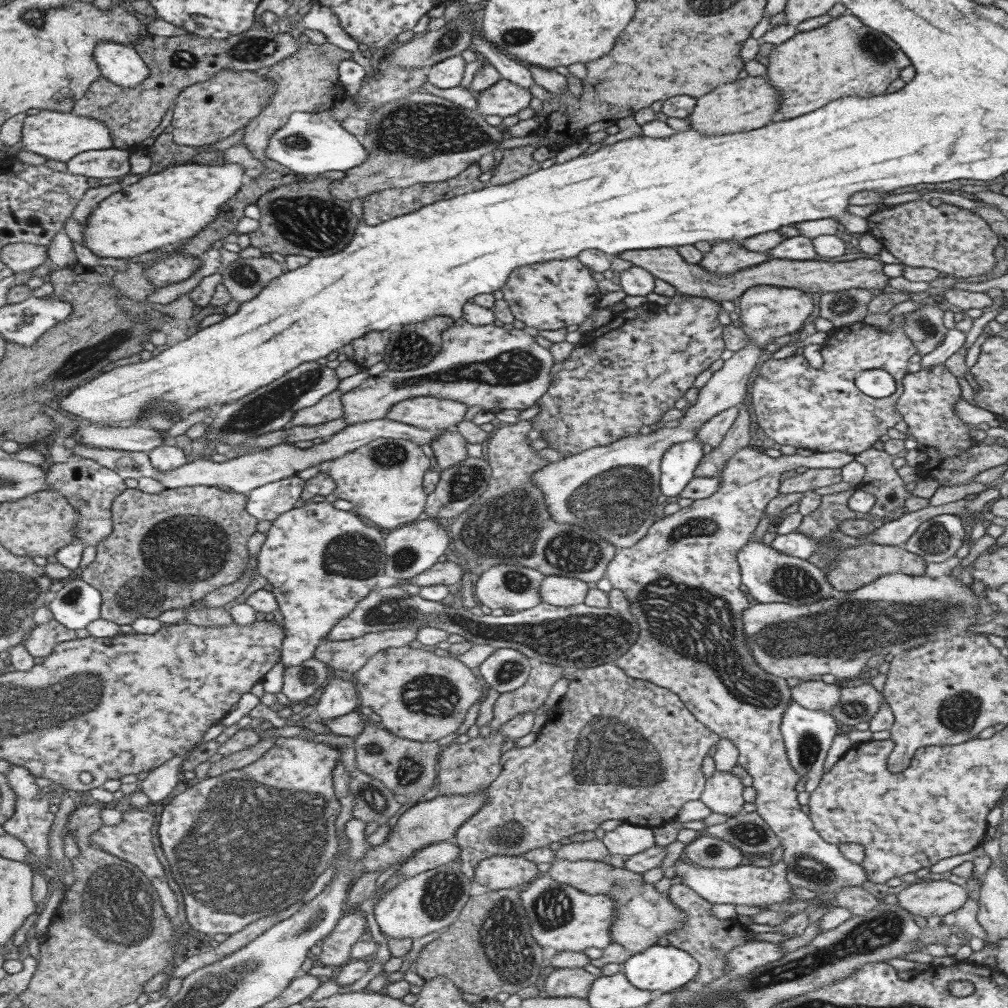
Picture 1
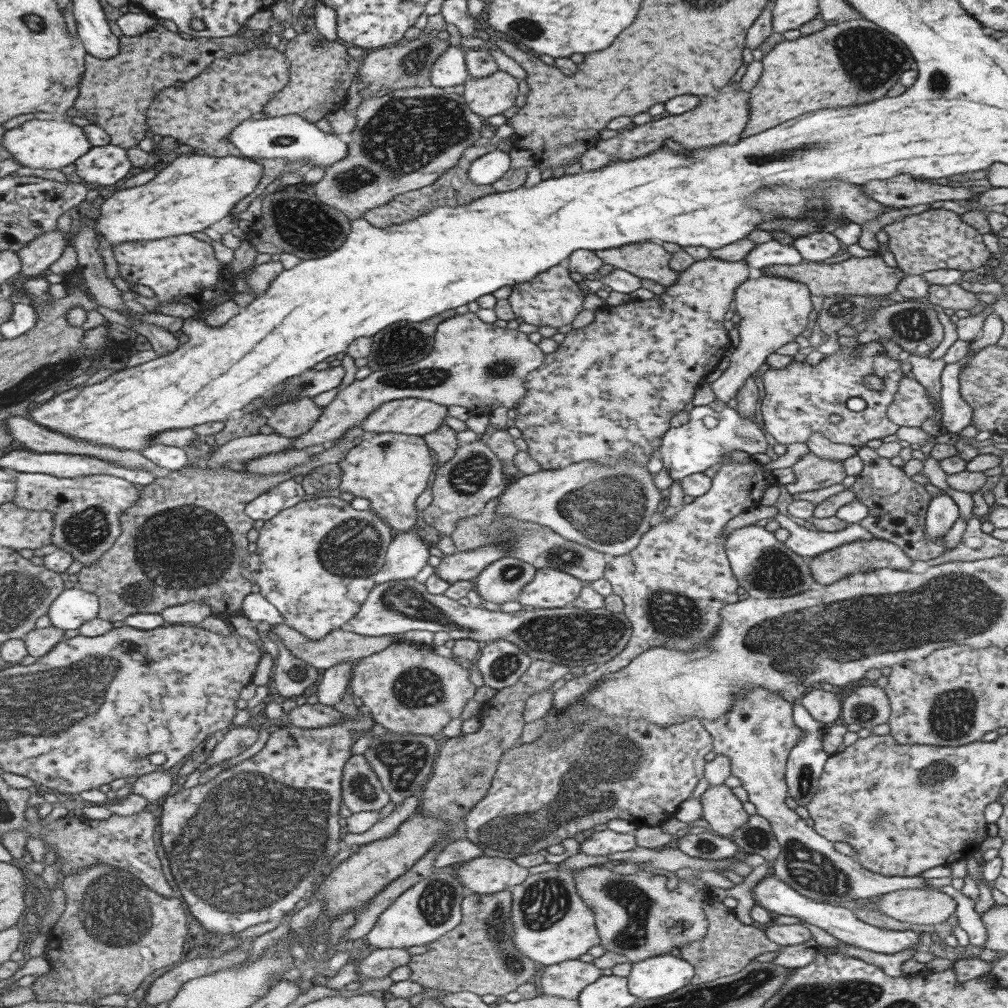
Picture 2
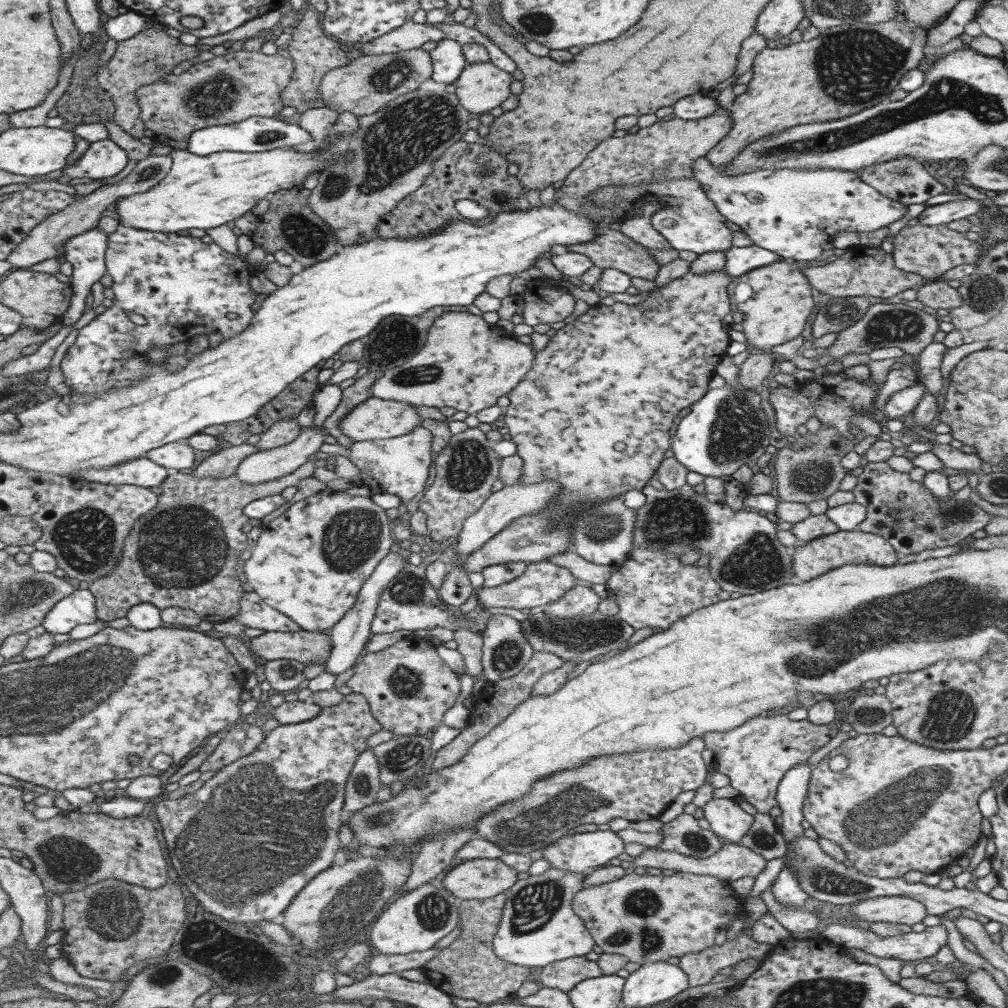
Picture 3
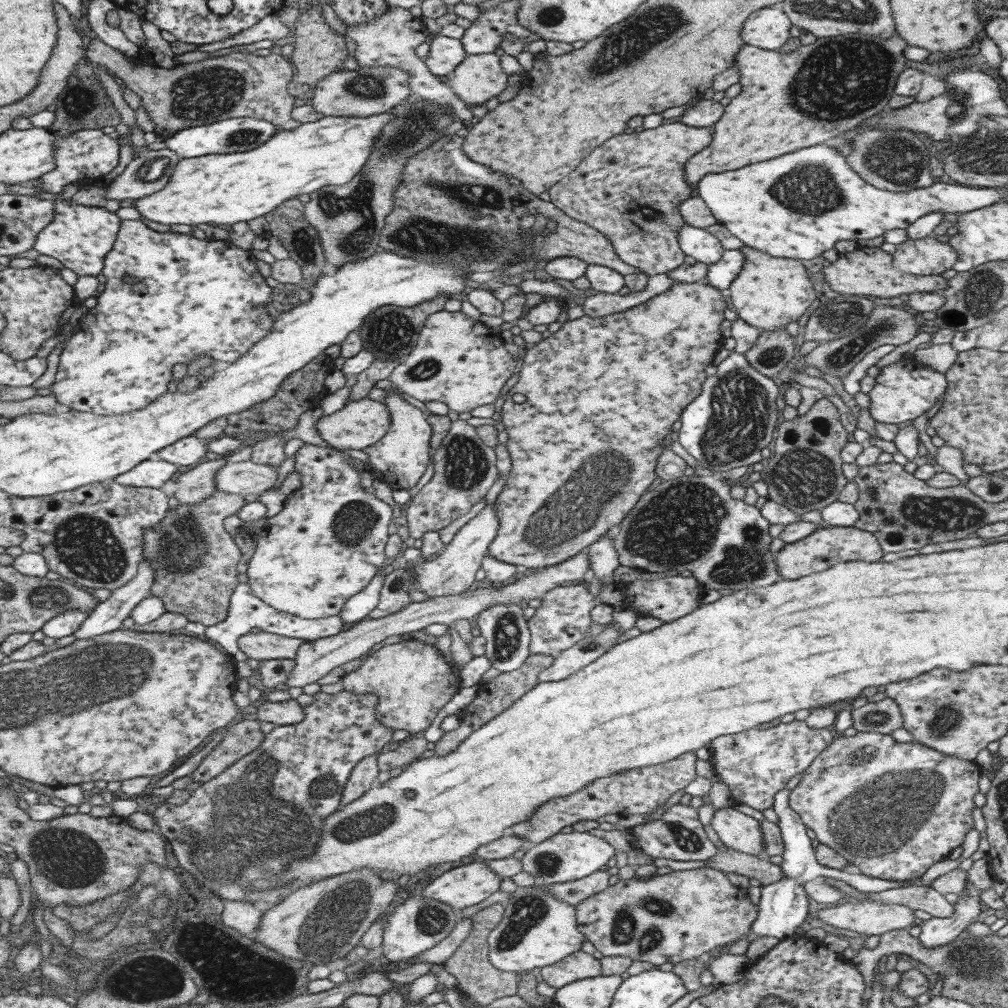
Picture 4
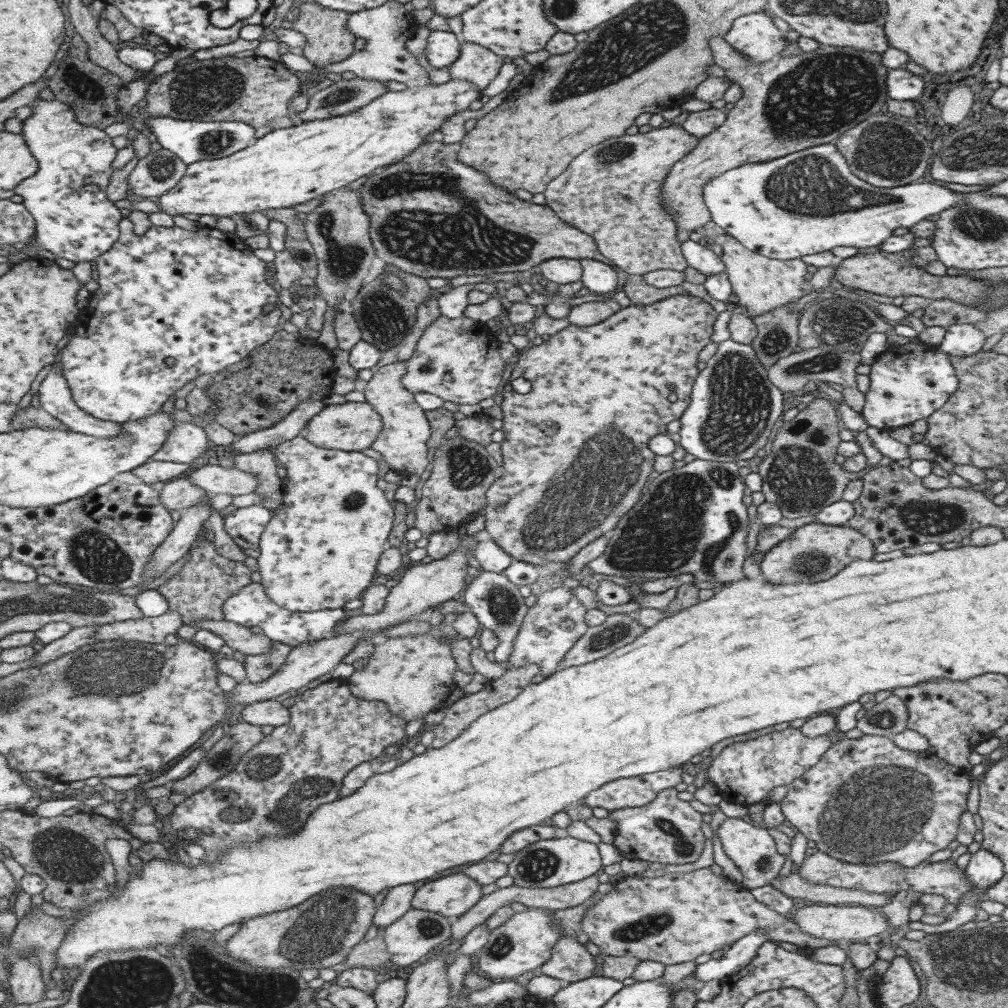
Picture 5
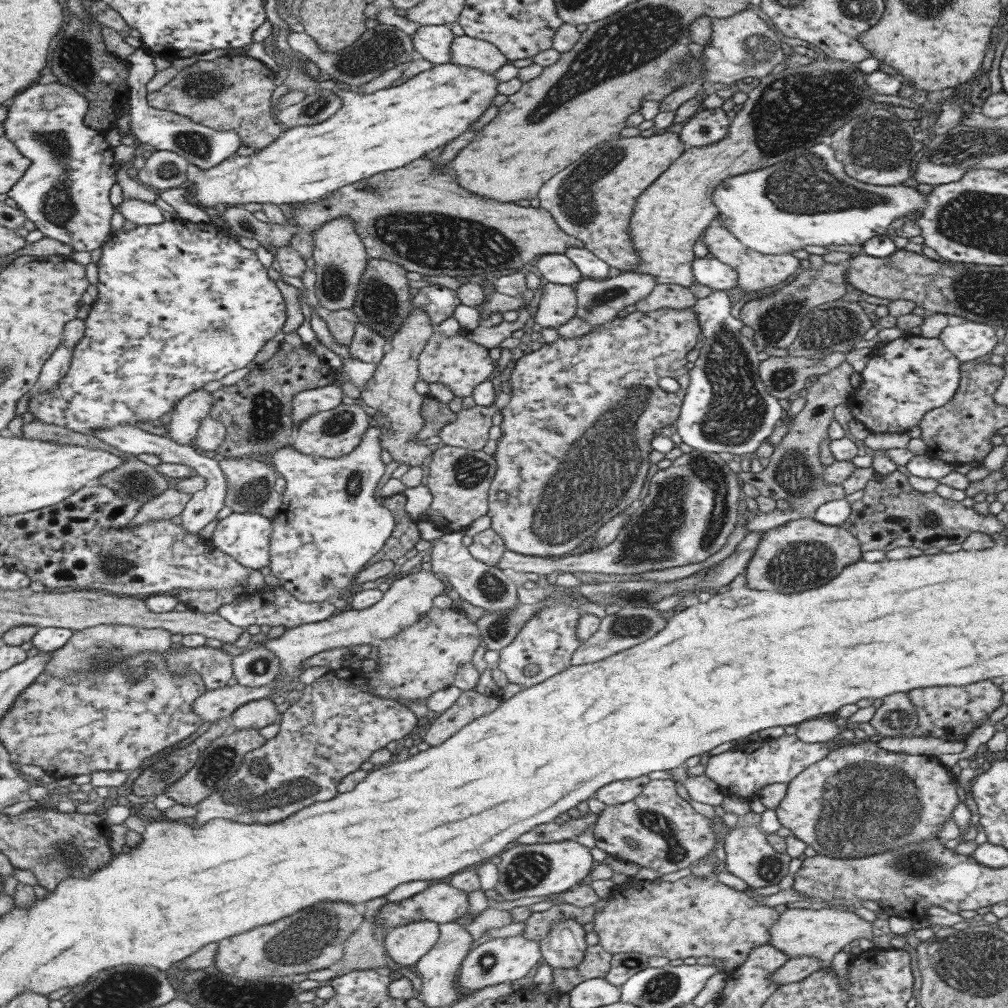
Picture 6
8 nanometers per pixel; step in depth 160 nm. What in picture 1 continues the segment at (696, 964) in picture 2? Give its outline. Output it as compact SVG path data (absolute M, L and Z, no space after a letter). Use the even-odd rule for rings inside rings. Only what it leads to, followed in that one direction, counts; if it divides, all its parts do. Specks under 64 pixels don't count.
M681 883L671 884L667 896L669 896L673 906L677 906L681 912L685 913L685 923L683 923L683 927L669 931L664 938L667 939L671 947L681 949L698 962L694 984L702 986L719 978L726 972L726 966L723 962L723 960L726 960L726 954L732 948L751 942L749 936L747 936L750 932L736 920L715 918L715 915L711 913L711 906L713 905L699 898L693 890Z

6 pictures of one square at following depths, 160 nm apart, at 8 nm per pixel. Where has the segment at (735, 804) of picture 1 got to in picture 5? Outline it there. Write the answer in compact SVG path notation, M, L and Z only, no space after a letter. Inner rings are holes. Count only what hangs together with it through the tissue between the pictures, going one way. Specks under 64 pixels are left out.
M726 818L716 830L717 836L727 858L739 869L743 880L740 885L748 891L753 888L769 886L769 881L777 877L786 856L776 851L774 840L760 824L754 824L745 818Z

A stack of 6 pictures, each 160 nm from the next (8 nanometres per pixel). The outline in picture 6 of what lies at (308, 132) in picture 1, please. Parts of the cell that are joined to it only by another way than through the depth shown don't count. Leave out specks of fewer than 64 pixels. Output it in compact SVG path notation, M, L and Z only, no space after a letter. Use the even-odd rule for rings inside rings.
M139 47L138 52L126 59L130 62L130 77L128 80L131 88L128 104L130 105L131 119L129 133L135 135L143 144L152 145L155 150L170 150L184 156L190 164L197 165L204 170L213 168L221 164L225 159L233 156L241 148L242 140L236 130L222 130L209 128L204 124L193 122L188 116L152 108L147 104L149 93L147 92L147 82L155 76L155 56L145 49Z

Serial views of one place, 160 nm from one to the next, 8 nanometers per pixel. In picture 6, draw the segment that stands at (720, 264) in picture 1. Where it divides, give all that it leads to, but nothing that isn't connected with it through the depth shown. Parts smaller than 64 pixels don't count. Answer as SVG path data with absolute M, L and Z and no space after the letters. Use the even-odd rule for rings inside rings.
M692 307L681 310L660 308L649 312L627 313L624 317L615 317L607 324L593 327L591 331L577 338L558 338L553 343L547 345L543 343L542 347L533 352L524 348L519 352L513 360L512 375L508 380L511 395L509 402L499 411L503 416L500 424L501 436L496 440L496 450L493 455L496 471L492 476L487 497L487 516L491 519L490 530L501 537L505 548L525 556L557 558L560 555L571 554L576 546L579 546L585 538L591 538L605 522L638 502L637 495L651 465L648 460L649 452L652 450L650 441L658 430L677 421L681 402L689 384L688 370L683 367L687 364L685 354L694 349L693 346L699 340L699 336L699 323ZM659 378L673 378L679 385L679 390L673 394L661 390L656 384ZM497 492L505 492L507 498L499 500Z

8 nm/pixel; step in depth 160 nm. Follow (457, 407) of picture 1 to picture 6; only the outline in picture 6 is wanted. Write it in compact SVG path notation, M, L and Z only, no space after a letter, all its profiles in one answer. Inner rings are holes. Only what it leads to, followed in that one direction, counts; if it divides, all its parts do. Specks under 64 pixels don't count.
M341 404L333 410L319 412L319 414L307 418L303 422L301 430L294 434L291 446L305 455L339 459L354 452L361 444L362 436L365 436L365 432L368 430L368 418L361 406Z

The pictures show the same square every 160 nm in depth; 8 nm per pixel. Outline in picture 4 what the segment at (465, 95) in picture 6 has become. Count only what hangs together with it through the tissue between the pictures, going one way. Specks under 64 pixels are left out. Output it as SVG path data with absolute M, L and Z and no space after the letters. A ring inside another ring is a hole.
M391 109L373 116L327 116L299 128L281 129L255 150L182 158L169 184L159 192L135 200L141 216L161 224L237 224L276 210L299 196L325 186L345 186L363 170L373 142L394 116Z

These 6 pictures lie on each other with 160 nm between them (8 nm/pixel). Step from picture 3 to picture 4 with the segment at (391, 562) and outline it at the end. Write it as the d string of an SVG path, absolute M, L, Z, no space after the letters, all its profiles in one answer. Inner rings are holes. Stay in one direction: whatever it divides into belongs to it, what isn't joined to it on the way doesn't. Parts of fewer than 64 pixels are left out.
M386 571L379 572L367 587L363 588L359 594L353 596L345 604L344 610L341 612L346 624L345 628L352 627L354 624L361 622L361 620L367 618L369 612L376 608L382 580Z

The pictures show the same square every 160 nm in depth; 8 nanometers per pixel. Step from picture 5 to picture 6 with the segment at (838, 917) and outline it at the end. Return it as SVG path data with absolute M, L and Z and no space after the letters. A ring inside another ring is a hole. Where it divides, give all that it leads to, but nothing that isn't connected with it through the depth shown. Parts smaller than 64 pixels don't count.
M830 906L819 910L791 908L780 914L779 920L769 928L769 942L779 952L784 952L788 958L796 956L814 956L825 968L829 966L833 954L847 949L851 940L871 938L871 924L858 918L852 910Z

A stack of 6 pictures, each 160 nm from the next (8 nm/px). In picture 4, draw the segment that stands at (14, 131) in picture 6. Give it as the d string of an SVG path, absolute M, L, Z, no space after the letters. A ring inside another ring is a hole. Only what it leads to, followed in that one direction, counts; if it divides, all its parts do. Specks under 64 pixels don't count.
M102 129L80 130L67 136L58 136L56 140L56 151L54 159L56 167L53 172L43 176L37 182L30 184L38 186L44 192L53 192L53 194L63 194L65 186L73 184L75 180L83 178L103 178L105 174L113 172L119 164L119 142L112 136L109 136ZM54 200L54 204L54 221L40 232L33 250L56 258L78 277L103 274L106 256L113 250L120 235L121 218L106 210L103 205L67 208L67 204L61 204L61 200Z

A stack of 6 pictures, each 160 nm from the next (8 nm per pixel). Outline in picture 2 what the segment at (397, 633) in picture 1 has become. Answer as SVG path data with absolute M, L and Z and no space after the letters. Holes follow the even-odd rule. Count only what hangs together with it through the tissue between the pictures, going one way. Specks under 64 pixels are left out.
M283 624L270 625L272 638L278 642L278 644L284 644L291 651L291 654L295 654L298 658L301 658L309 665L315 668L323 668L327 670L333 668L333 666L339 666L343 662L351 662L351 664L358 664L361 658L371 656L371 654L379 652L386 646L391 644L392 638L390 636L363 636L359 633L354 633L352 630L346 628L337 629L330 632L325 638L320 638L314 641L309 637L306 637L303 633L300 633L297 629Z

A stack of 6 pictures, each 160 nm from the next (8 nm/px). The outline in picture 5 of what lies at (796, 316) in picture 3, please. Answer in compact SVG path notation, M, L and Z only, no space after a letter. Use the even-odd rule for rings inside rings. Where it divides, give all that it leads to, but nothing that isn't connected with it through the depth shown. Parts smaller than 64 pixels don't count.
M727 233L719 238L721 262L732 288L730 304L745 307L745 315L760 315L781 305L796 302L801 296L809 294L811 287L805 279L807 265L799 258L791 260L772 259L750 251Z

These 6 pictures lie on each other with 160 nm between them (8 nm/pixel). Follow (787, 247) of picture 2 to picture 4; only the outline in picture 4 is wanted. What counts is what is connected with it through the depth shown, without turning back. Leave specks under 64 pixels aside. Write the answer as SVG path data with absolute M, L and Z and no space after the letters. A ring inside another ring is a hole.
M739 249L723 250L721 258L708 265L706 270L706 284L726 293L730 282L737 276L741 268L744 256L739 252Z

